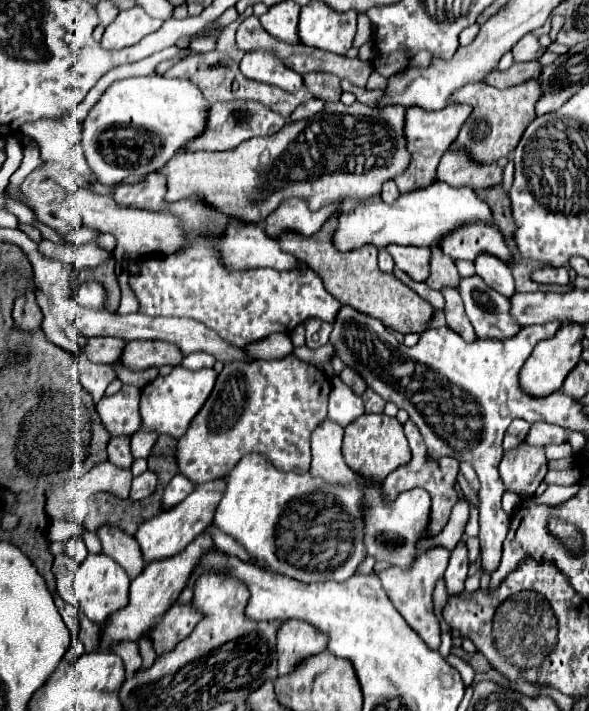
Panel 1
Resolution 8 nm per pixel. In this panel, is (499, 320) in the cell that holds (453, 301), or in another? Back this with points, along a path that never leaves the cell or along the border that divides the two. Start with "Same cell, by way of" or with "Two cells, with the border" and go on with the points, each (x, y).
Two cells, with the border (457, 288), (463, 300), (463, 309), (465, 309), (466, 316), (470, 319), (471, 325), (474, 327), (477, 337)

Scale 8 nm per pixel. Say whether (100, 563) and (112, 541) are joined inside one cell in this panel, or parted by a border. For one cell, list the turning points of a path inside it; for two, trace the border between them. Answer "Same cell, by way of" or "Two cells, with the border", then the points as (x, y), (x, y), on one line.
Two cells, with the border (101, 551), (110, 556), (110, 558), (114, 558), (118, 564), (121, 564), (131, 581)

